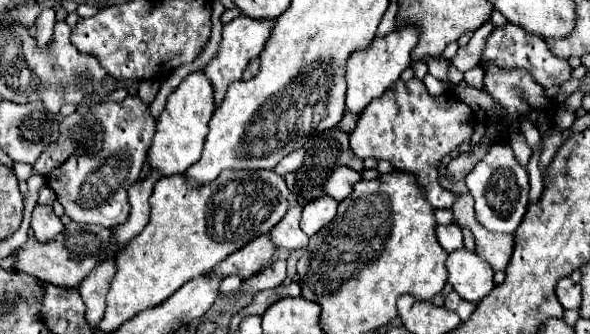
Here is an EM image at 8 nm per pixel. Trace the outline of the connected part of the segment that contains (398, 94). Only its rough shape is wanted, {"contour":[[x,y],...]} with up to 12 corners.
{"contour":[[398,79],[366,107],[350,147],[412,173],[434,209],[442,157],[470,143],[472,109]]}

